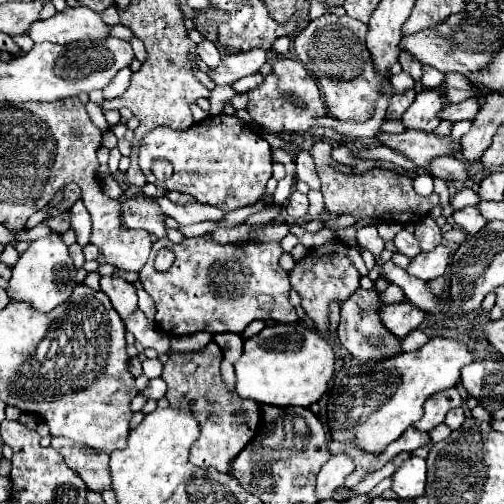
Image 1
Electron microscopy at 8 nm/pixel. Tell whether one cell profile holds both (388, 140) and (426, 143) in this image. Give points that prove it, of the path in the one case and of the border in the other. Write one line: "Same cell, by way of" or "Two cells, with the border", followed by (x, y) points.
Same cell, by way of (415, 137)

